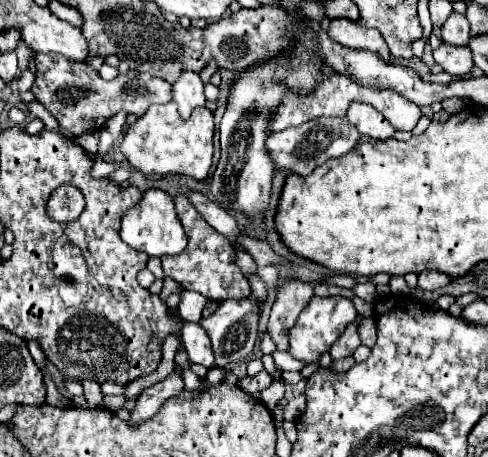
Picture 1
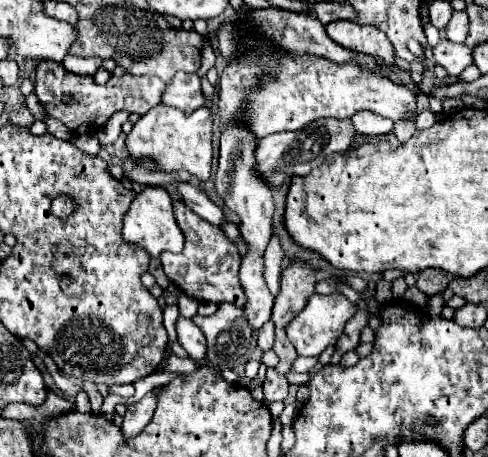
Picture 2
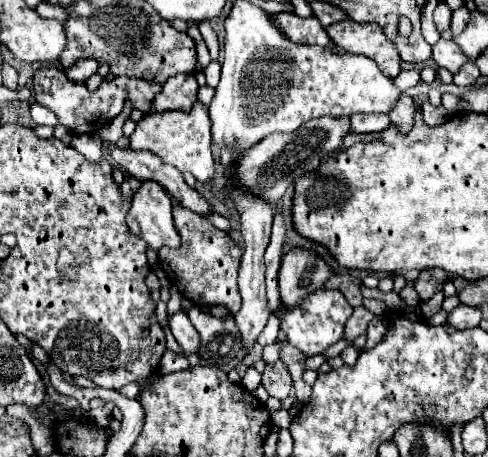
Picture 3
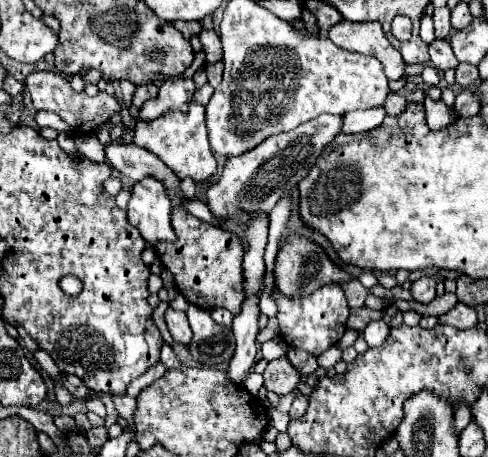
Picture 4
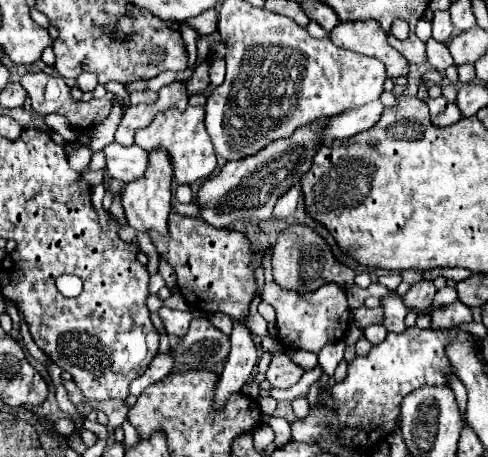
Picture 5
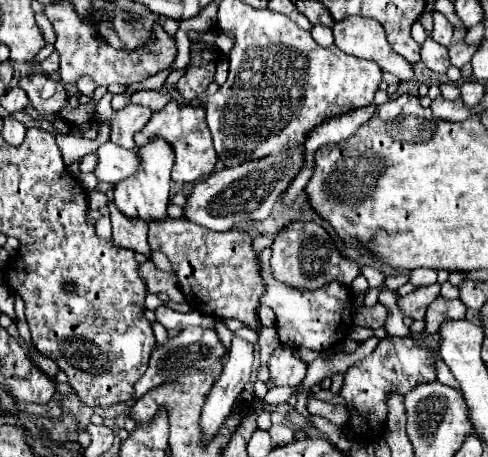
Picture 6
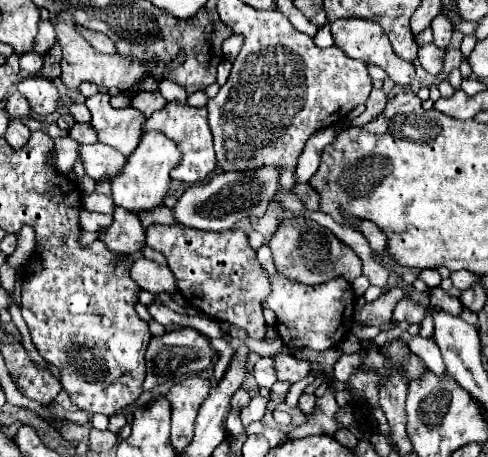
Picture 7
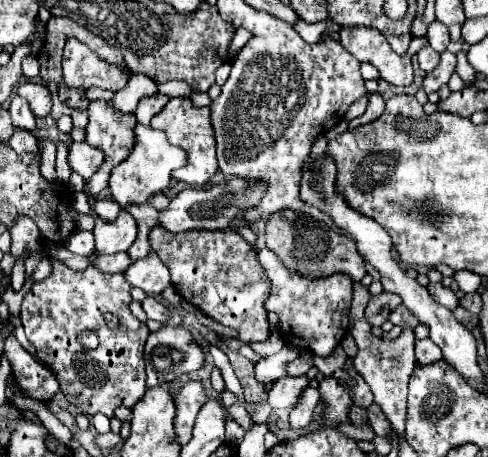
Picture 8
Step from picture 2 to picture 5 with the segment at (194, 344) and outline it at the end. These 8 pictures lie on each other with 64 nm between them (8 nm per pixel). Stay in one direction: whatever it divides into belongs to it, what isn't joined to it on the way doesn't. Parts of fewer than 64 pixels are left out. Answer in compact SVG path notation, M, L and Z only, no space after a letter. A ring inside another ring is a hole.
M162 306L158 310L168 334L172 336L178 336L182 338L186 332L188 332L188 326L190 326L190 320L192 320L192 314L190 312L178 312L178 310L170 310L166 306Z

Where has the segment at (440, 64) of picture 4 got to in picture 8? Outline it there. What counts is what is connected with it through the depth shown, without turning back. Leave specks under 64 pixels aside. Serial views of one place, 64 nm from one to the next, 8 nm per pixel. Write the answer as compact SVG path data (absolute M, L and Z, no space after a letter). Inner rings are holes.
M424 46L416 56L418 56L418 64L424 72L432 72L440 62L440 54L432 46Z

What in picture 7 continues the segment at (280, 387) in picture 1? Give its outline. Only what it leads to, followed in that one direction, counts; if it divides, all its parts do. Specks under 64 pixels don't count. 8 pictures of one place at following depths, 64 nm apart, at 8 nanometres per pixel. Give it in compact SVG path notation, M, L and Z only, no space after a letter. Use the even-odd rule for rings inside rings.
M282 346L282 348L272 356L272 360L274 360L274 368L276 368L278 382L294 384L294 382L302 380L302 378L310 372L310 362L294 358L286 346Z

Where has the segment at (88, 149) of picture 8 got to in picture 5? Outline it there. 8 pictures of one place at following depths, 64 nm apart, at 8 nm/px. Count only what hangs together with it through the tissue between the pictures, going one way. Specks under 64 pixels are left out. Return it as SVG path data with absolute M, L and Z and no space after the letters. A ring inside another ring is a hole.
M112 142L104 148L106 154L106 168L112 178L122 182L138 180L146 168L148 168L148 152L144 152L140 146L122 146L118 142Z

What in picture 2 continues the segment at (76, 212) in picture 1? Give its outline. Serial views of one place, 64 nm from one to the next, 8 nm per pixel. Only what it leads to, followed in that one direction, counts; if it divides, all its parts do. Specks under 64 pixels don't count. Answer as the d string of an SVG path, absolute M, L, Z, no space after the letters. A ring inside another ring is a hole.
M58 194L58 196L52 200L52 214L54 214L56 218L66 218L66 216L70 216L74 210L76 210L76 202L74 202L72 196L68 196L68 194Z

